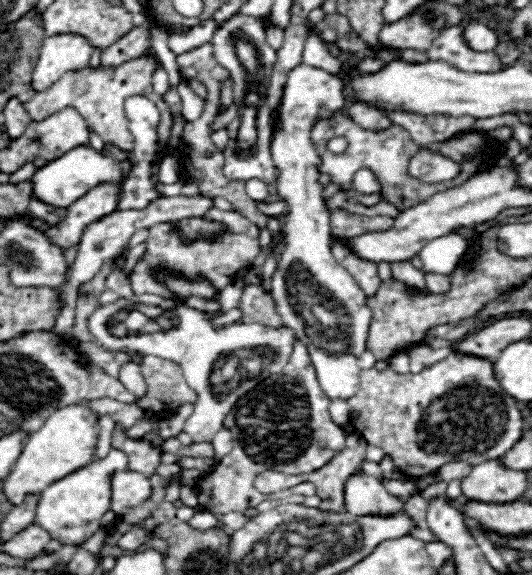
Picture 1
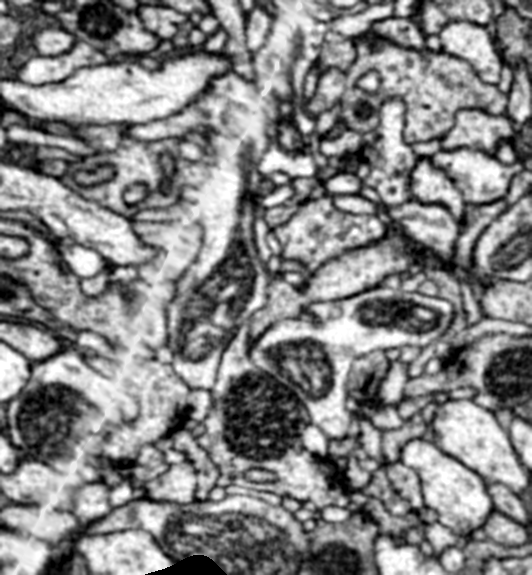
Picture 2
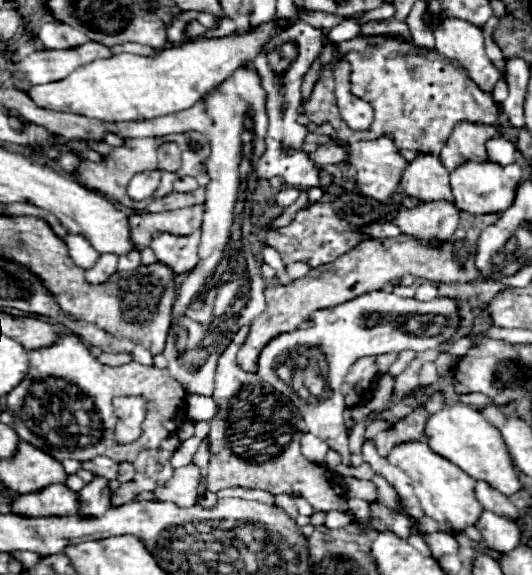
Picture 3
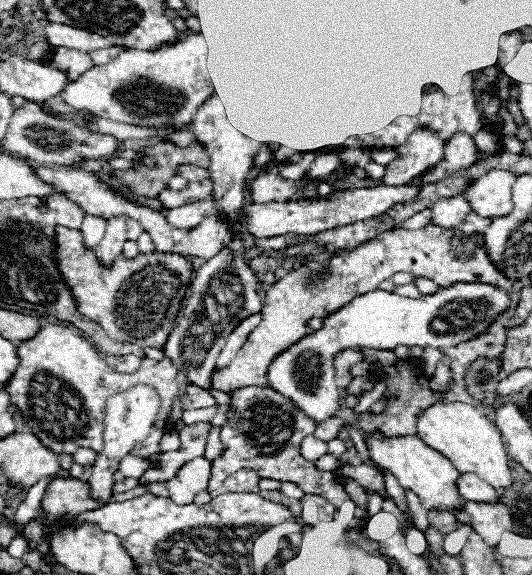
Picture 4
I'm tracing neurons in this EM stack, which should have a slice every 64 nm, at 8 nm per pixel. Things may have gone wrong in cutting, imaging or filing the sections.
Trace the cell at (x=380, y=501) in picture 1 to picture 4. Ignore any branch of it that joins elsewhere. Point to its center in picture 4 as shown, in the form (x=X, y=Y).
(x=193, y=478)

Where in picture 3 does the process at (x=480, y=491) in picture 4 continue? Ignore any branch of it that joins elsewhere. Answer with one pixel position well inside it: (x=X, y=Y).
(x=497, y=502)

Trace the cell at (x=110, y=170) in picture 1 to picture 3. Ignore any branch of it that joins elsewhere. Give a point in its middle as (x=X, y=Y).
(x=481, y=187)

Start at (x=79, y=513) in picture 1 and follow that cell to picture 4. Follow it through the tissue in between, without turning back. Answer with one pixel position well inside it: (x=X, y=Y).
(x=429, y=474)

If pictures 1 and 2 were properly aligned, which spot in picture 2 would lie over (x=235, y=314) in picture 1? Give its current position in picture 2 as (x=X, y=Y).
(x=299, y=308)

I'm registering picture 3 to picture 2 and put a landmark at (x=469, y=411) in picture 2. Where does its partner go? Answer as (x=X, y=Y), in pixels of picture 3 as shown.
(x=466, y=417)

